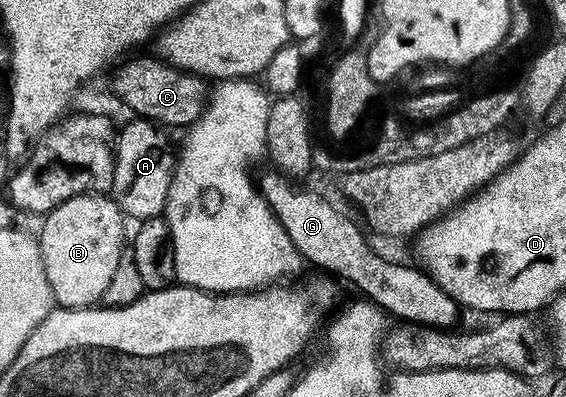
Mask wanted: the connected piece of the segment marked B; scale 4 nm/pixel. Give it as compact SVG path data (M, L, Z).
M89 194L62 202L62 206L47 213L43 220L38 243L53 301L61 308L99 305L106 286L110 286L110 278L114 278L114 270L118 270L120 257L126 252L124 213L111 195Z

